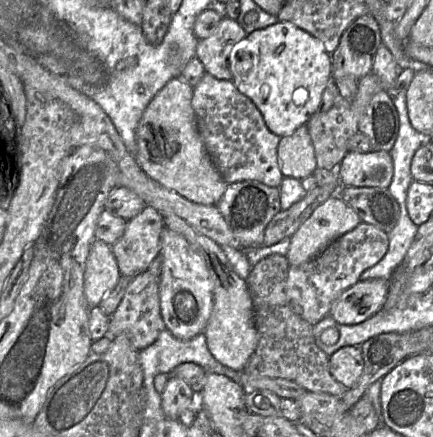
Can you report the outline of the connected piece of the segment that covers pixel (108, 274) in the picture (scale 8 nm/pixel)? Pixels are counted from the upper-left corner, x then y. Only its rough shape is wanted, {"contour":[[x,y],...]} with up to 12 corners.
{"contour":[[96,238],[84,274],[90,308],[120,277],[111,245]]}

